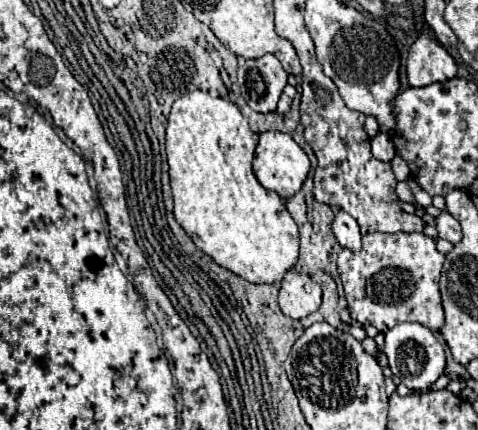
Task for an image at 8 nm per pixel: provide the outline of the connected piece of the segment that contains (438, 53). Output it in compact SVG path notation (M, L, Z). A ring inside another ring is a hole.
M420 36L408 52L406 76L410 86L428 86L456 76L456 62L444 46Z

